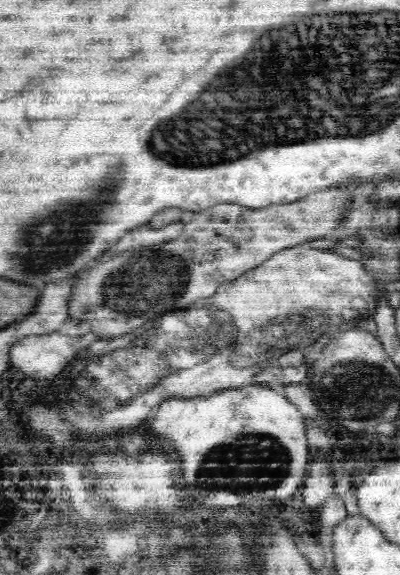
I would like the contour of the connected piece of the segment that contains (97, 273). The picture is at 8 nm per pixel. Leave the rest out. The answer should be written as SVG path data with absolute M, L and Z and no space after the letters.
M345 182L328 186L326 190L306 194L304 198L286 204L251 209L247 206L222 203L196 213L184 226L178 238L160 246L139 246L124 256L96 262L86 273L78 275L70 290L64 330L94 334L94 338L111 339L138 331L147 321L164 316L177 309L188 309L198 299L214 296L216 290L226 282L238 278L246 270L252 270L266 262L279 251L297 246L312 239L324 237L341 226L344 216L353 204L353 194L374 186L374 182Z

